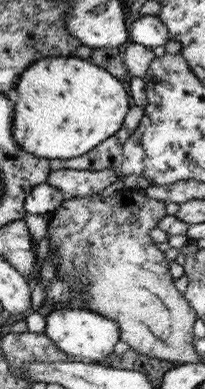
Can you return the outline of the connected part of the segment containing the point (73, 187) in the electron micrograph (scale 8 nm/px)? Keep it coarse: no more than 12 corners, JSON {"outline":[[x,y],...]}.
{"outline":[[59,168],[46,182],[82,198],[101,192],[117,177],[113,168]]}

